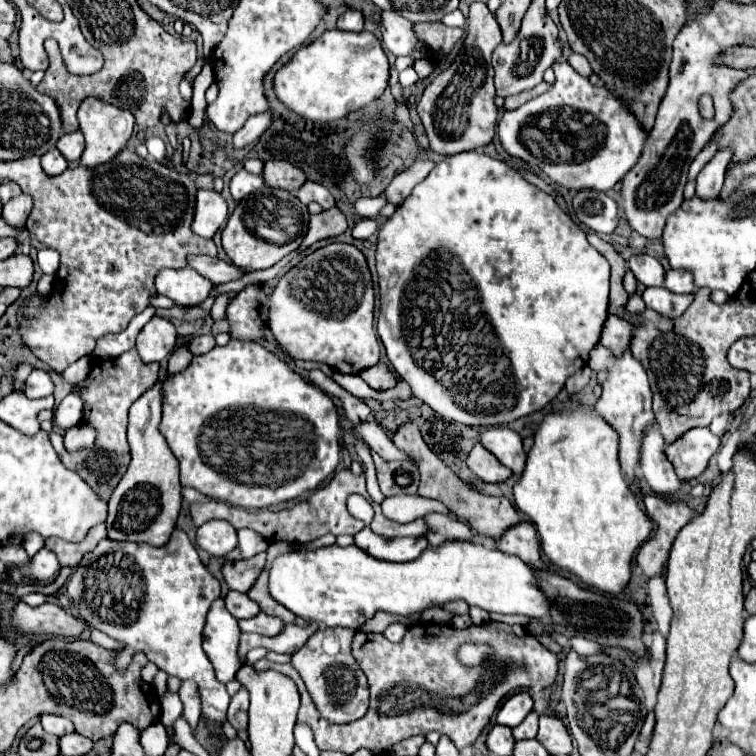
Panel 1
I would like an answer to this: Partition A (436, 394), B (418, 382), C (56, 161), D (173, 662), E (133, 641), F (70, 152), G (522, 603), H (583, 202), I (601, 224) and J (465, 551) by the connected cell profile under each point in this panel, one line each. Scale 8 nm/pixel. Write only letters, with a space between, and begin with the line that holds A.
A B
C
D E
F
G J
H I

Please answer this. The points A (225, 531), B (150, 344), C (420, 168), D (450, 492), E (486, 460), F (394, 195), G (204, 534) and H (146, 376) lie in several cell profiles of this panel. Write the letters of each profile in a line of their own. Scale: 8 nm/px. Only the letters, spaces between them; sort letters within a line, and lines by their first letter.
A G
B
C F
D
E
H

